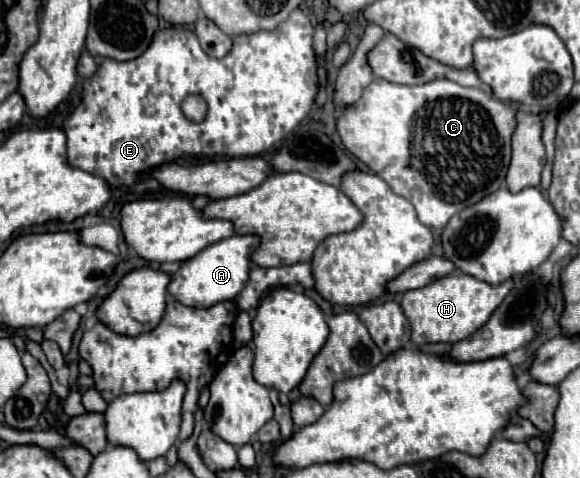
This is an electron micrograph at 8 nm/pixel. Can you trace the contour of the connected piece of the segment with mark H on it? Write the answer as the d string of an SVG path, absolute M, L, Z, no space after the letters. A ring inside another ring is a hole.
M448 275L442 277L426 287L406 291L402 295L402 309L410 321L412 329L412 343L414 345L428 345L428 343L456 343L470 337L478 327L482 327L494 309L504 301L510 293L512 281L506 281L498 287L490 287L470 275Z

